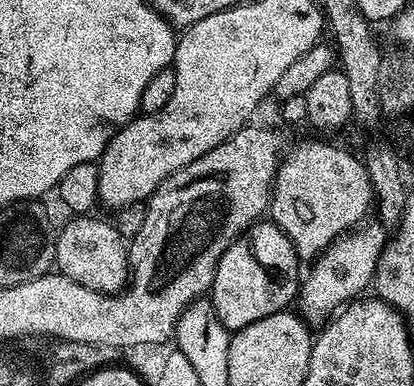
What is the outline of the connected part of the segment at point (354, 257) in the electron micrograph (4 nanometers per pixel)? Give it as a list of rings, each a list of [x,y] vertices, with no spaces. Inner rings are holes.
[[[364,223],[358,230],[340,236],[321,255],[315,257],[310,265],[311,273],[308,276],[306,273],[305,279],[299,285],[297,297],[298,311],[308,321],[315,320],[326,312],[334,313],[340,306],[356,299],[362,293],[359,291],[374,281],[375,267],[389,236],[381,223],[371,223]]]

